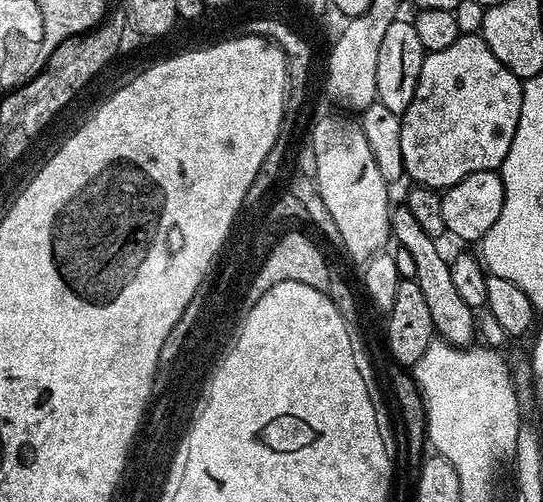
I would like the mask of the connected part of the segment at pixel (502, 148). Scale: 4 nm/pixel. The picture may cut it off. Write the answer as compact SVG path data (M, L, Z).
M461 34L457 40L450 42L450 46L446 46L446 50L427 53L422 62L422 70L418 74L418 86L414 90L414 98L408 109L400 116L402 162L404 163L405 177L408 180L412 179L411 183L413 185L443 190L462 182L462 178L466 178L475 172L490 172L499 169L510 150L510 142L514 142L514 130L518 130L518 122L522 114L523 93L524 86L520 77L514 75L502 62L498 62L498 58L490 50L488 43L479 34Z

